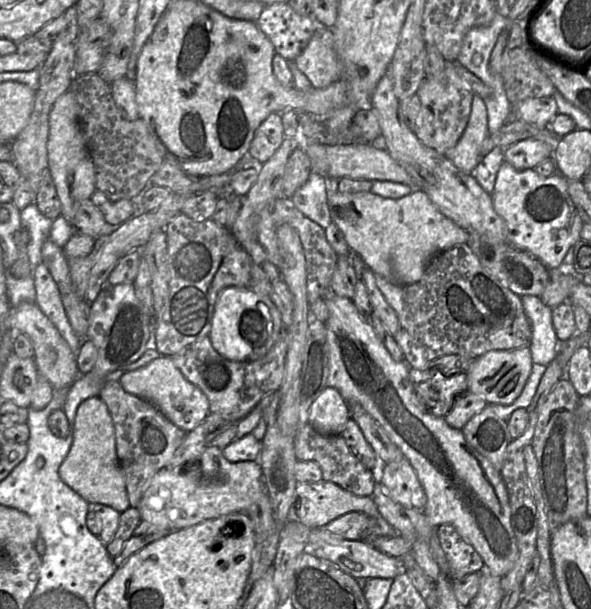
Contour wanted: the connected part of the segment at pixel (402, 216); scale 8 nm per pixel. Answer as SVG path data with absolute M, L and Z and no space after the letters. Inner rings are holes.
M334 183L331 184L331 186L330 184L328 185L327 199L331 219L344 234L352 254L358 254L363 259L367 268L372 270L375 273L375 275L379 274L380 276L383 276L400 285L411 285L418 282L422 278L428 264L436 255L456 245L467 243L469 237L469 233L467 231L459 227L457 224L455 224L453 221L448 219L440 212L422 190L413 190L413 192L407 196L398 199L393 199L376 195L373 192L371 192L371 190L367 192L355 193L340 192L338 190L338 184Z

